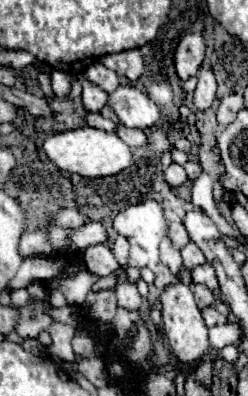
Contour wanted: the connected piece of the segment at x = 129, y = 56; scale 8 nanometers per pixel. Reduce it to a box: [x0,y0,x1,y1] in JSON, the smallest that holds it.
[100,50,146,82]

